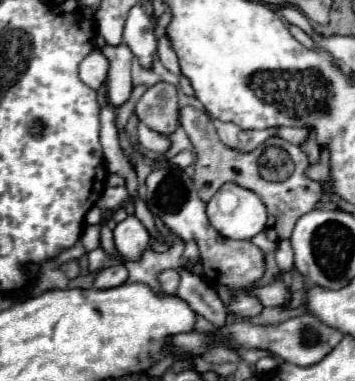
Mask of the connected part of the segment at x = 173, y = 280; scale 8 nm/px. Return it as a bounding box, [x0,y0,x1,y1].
[157,270,179,296]

